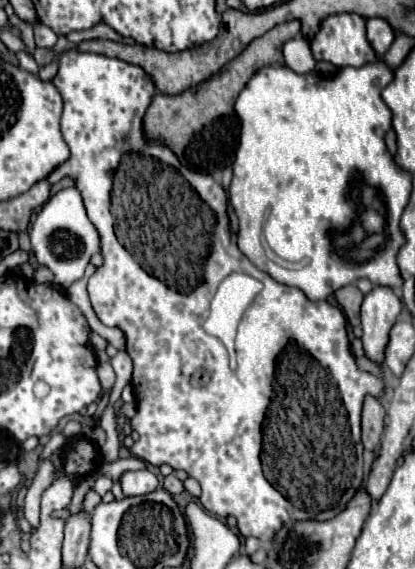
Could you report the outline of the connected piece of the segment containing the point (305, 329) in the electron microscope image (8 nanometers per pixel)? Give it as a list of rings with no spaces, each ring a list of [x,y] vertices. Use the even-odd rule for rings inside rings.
[[[69,49],[69,51],[65,51],[61,57],[59,57],[59,71],[57,71],[57,75],[55,75],[55,79],[53,79],[53,83],[55,83],[55,87],[61,91],[61,97],[63,97],[63,101],[65,101],[65,107],[63,107],[63,117],[61,117],[61,133],[63,133],[63,137],[65,137],[65,141],[67,141],[67,145],[69,145],[69,149],[71,149],[71,159],[67,161],[67,163],[63,163],[63,165],[59,165],[49,177],[47,177],[47,181],[49,183],[57,183],[61,177],[65,177],[65,175],[71,175],[75,181],[77,181],[77,189],[81,191],[81,195],[83,195],[83,203],[85,203],[85,209],[87,209],[87,215],[89,215],[89,219],[91,219],[91,223],[97,227],[97,231],[99,231],[99,235],[101,235],[101,255],[103,255],[103,267],[99,267],[97,271],[95,271],[95,275],[89,279],[89,297],[91,297],[91,305],[93,305],[93,309],[95,309],[95,313],[97,313],[97,317],[107,325],[107,327],[119,327],[123,333],[125,333],[125,337],[127,337],[127,353],[129,353],[129,357],[133,359],[133,389],[135,389],[135,393],[137,393],[137,415],[131,419],[131,427],[133,427],[133,431],[137,431],[139,433],[139,441],[133,445],[133,449],[131,449],[131,453],[133,455],[137,455],[139,459],[143,459],[143,461],[147,461],[147,463],[151,463],[151,465],[155,465],[155,467],[159,467],[161,463],[167,463],[167,465],[171,465],[173,469],[183,469],[183,471],[187,471],[187,475],[189,477],[193,477],[193,479],[197,479],[199,481],[199,485],[201,485],[201,489],[203,489],[203,493],[201,493],[201,497],[199,497],[199,501],[201,501],[201,505],[207,509],[207,511],[211,511],[213,515],[217,515],[217,517],[221,517],[221,519],[227,519],[229,515],[233,515],[237,521],[239,521],[239,531],[241,531],[241,535],[245,535],[245,537],[249,537],[249,535],[253,535],[253,537],[257,537],[259,541],[263,541],[263,543],[271,543],[273,539],[275,539],[275,535],[277,535],[277,531],[287,523],[287,521],[301,521],[303,519],[303,511],[307,511],[309,513],[309,517],[317,517],[317,521],[327,521],[327,519],[333,519],[337,513],[341,513],[345,507],[347,507],[347,503],[355,497],[355,493],[359,491],[359,487],[363,485],[363,473],[365,473],[365,467],[363,467],[363,445],[361,445],[361,427],[359,427],[359,423],[361,423],[361,409],[363,409],[363,401],[365,401],[365,397],[367,395],[373,395],[373,397],[377,397],[377,399],[383,399],[385,397],[385,383],[383,383],[383,379],[379,379],[379,377],[375,377],[375,375],[371,375],[371,373],[367,373],[367,371],[361,371],[359,367],[357,367],[357,363],[355,363],[355,357],[353,357],[353,353],[351,353],[351,347],[349,347],[349,339],[347,339],[347,321],[345,321],[345,315],[343,315],[343,311],[339,309],[339,307],[333,307],[333,305],[329,305],[327,301],[311,301],[311,299],[307,299],[305,297],[305,293],[303,291],[299,291],[299,289],[293,289],[293,287],[287,287],[287,285],[281,285],[281,283],[277,283],[275,279],[271,279],[265,271],[259,271],[241,251],[239,251],[239,247],[237,247],[237,243],[235,243],[235,235],[231,235],[231,229],[229,229],[229,217],[227,217],[227,197],[225,197],[225,191],[221,189],[221,185],[219,183],[215,183],[215,180],[211,174],[202,175],[201,173],[197,173],[197,171],[189,171],[186,167],[183,167],[179,161],[177,161],[177,157],[173,155],[173,151],[171,149],[167,149],[167,147],[163,147],[163,145],[159,145],[159,143],[147,143],[145,141],[145,137],[143,137],[143,131],[141,131],[141,117],[143,117],[143,113],[145,113],[145,109],[147,109],[147,105],[149,105],[149,101],[151,101],[151,97],[153,97],[153,93],[155,93],[155,87],[153,87],[153,83],[151,83],[151,79],[145,75],[145,71],[143,69],[139,69],[139,67],[133,67],[133,65],[127,65],[125,61],[119,61],[119,59],[111,59],[111,57],[105,57],[105,55],[87,55],[87,53],[79,53],[79,51],[75,51],[75,49]],[[235,271],[241,271],[241,273],[247,273],[247,275],[253,275],[255,279],[259,279],[261,283],[263,283],[263,293],[257,297],[257,303],[253,305],[253,313],[247,313],[245,317],[243,317],[243,321],[241,321],[241,325],[237,327],[237,333],[235,333],[235,343],[233,343],[233,349],[235,349],[235,369],[231,369],[231,357],[229,357],[229,351],[227,351],[227,347],[223,347],[223,343],[221,341],[217,341],[215,337],[211,337],[211,335],[207,335],[205,331],[203,331],[203,323],[205,323],[205,319],[209,317],[209,301],[213,299],[213,295],[215,295],[215,291],[217,291],[217,285],[219,285],[219,281],[223,281],[225,277],[229,277],[231,273],[235,273]],[[195,369],[205,369],[205,371],[209,371],[209,373],[213,373],[211,375],[211,383],[207,383],[207,387],[191,387],[189,385],[189,381],[191,381],[191,371],[195,371]],[[217,371],[223,371],[223,375],[215,375]],[[261,459],[263,459],[263,463],[267,463],[267,479],[271,479],[271,483],[275,483],[275,487],[279,487],[285,495],[287,495],[287,499],[291,499],[291,503],[295,505],[295,507],[299,507],[299,509],[303,509],[303,511],[295,511],[295,507],[291,507],[291,503],[265,479],[265,475],[263,475],[263,465],[261,465]]]

